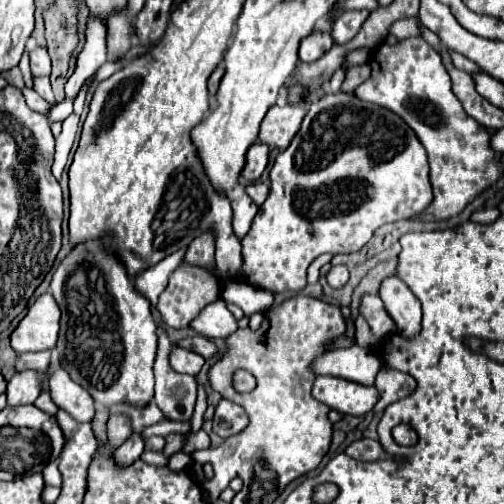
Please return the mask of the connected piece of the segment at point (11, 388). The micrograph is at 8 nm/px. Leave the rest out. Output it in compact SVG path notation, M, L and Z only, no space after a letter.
M18 372L8 382L6 402L8 406L34 404L38 398L38 372Z

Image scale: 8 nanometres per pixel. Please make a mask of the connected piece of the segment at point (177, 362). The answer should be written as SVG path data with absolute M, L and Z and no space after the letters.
M174 346L170 350L170 368L180 372L180 374L190 374L190 376L198 376L198 372L202 370L204 366L204 358L186 350L186 348L180 348L180 346Z

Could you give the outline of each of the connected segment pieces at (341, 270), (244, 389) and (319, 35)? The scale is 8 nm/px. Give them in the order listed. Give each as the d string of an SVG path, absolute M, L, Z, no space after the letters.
M332 266L326 278L332 288L342 288L348 282L348 268L346 266Z
M239 369L234 373L233 386L240 393L247 393L255 388L256 379L248 371Z
M316 30L310 36L306 36L306 40L302 40L302 44L300 44L300 60L302 62L314 62L324 52L328 52L330 48L332 48L330 34Z

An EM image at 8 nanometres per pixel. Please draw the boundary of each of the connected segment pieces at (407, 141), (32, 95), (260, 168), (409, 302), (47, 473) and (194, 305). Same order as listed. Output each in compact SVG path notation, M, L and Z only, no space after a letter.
M326 94L322 100L316 100L314 104L310 104L304 122L298 130L298 136L294 136L294 140L290 142L290 146L286 150L282 150L276 156L276 162L270 170L270 196L266 198L266 202L260 206L250 232L242 238L242 268L238 272L238 276L234 278L236 282L244 282L250 284L254 288L262 288L262 290L272 290L272 292L302 292L306 286L306 270L308 266L324 252L330 254L348 254L348 252L356 252L360 250L374 234L374 230L378 230L380 226L388 224L388 222L396 222L396 220L404 220L404 218L412 218L418 212L426 210L428 204L432 202L432 187L429 180L429 164L427 152L422 148L422 144L418 142L418 138L414 136L412 128L406 126L406 122L400 120L400 116L396 116L394 112L378 106L378 104L370 104L370 102L362 102L358 100L354 94Z
M24 87L22 93L32 110L46 115L46 109L49 109L50 105L33 88Z
M262 142L252 144L246 154L246 166L242 170L242 178L248 182L256 182L262 176L262 172L266 170L268 154L270 154L270 148L266 144L262 144Z
M392 274L382 280L378 296L382 298L384 308L396 322L398 330L404 336L414 336L420 328L422 308L420 308L416 296L410 292L410 288L396 274Z
M46 466L42 476L44 476L46 486L58 486L58 488L62 486L62 474L58 472L58 466Z
M182 264L172 272L170 282L168 282L166 290L160 294L160 300L158 300L156 308L158 308L158 312L162 316L162 322L166 326L188 328L190 322L202 312L204 306L218 300L218 294L220 294L220 284L218 284L218 278L214 274L210 274L210 272L206 272L204 268L198 268L198 266Z

